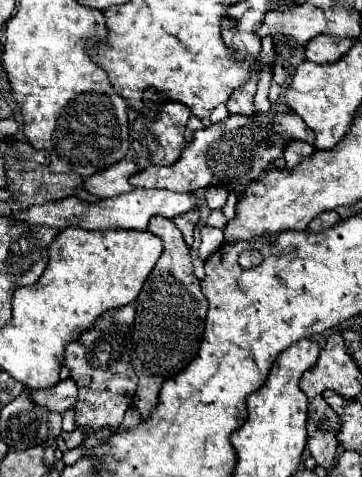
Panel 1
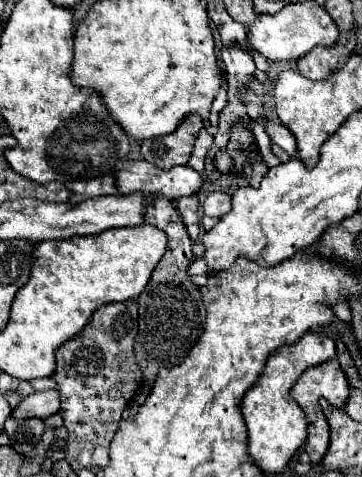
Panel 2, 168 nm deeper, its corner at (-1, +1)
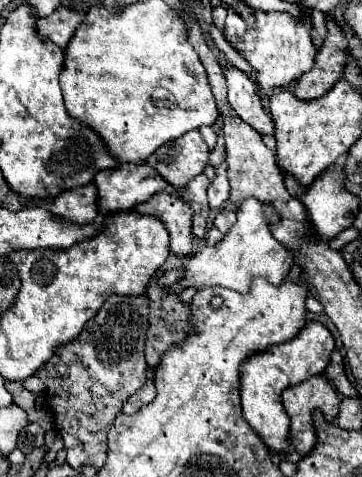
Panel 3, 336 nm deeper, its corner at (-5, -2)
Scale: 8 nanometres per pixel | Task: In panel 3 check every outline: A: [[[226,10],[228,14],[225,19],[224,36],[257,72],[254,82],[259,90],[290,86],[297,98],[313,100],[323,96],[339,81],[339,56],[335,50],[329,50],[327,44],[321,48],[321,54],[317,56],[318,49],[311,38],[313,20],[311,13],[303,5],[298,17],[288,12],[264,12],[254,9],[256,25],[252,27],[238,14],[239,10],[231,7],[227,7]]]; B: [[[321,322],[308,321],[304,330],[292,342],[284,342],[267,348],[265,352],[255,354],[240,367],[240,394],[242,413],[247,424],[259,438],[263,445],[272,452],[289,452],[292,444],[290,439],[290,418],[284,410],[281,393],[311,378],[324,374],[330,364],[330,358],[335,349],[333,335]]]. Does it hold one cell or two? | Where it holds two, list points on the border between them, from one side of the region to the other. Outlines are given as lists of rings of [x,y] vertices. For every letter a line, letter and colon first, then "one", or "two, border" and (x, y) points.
A: two, border (317, 56), (311, 68), (305, 71), (290, 86)
B: one

